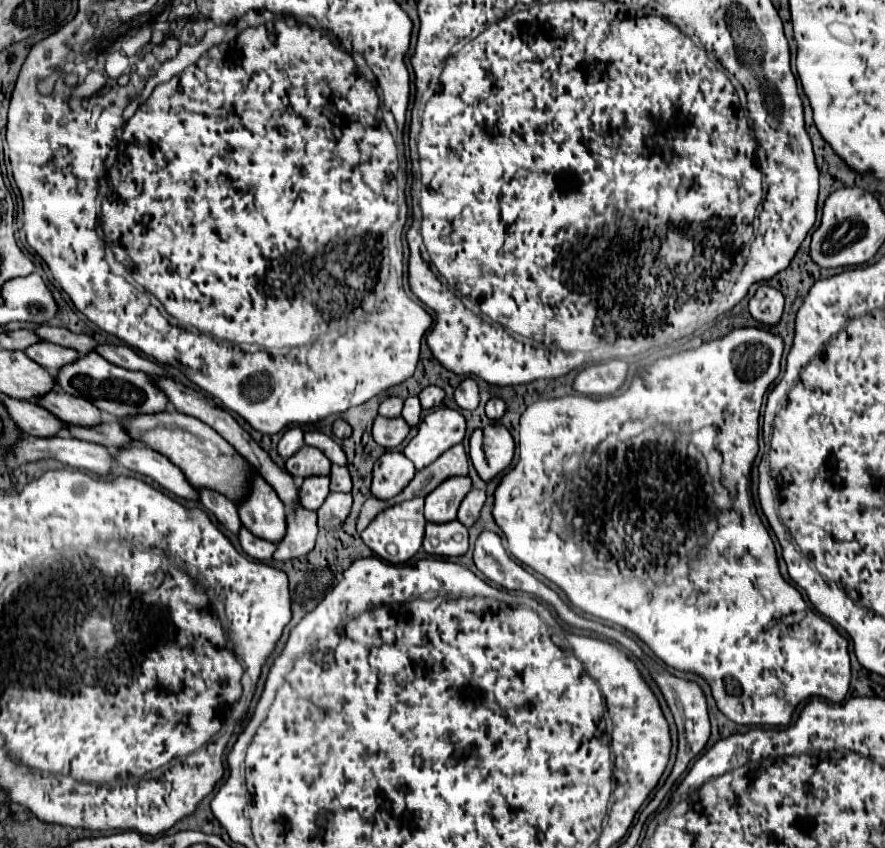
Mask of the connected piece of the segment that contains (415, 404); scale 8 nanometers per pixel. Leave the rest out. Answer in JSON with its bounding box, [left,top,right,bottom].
[401,396,421,426]

